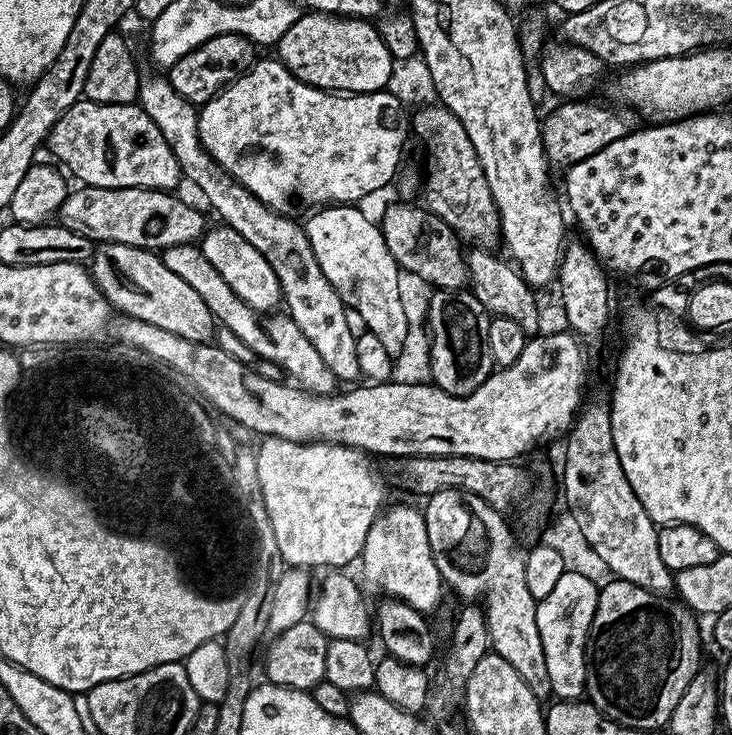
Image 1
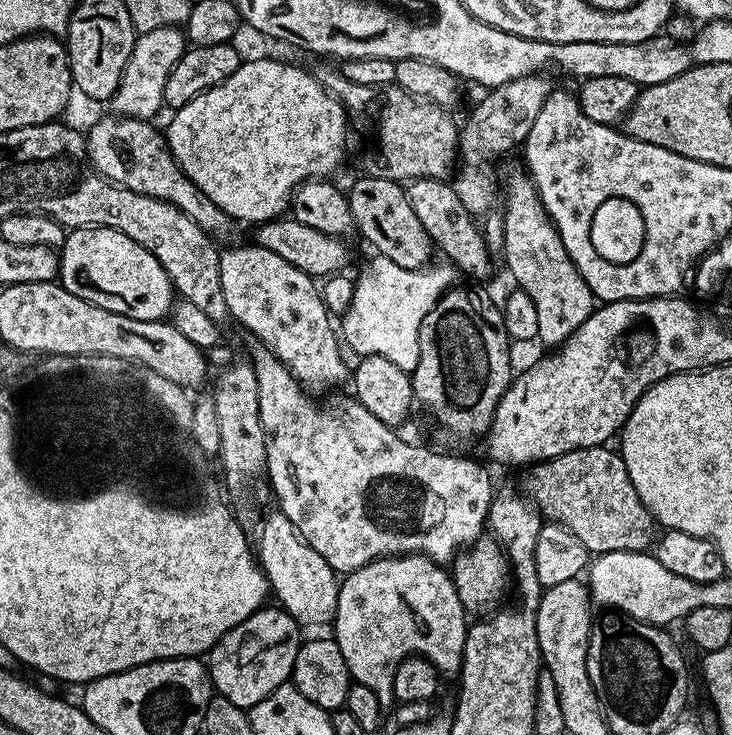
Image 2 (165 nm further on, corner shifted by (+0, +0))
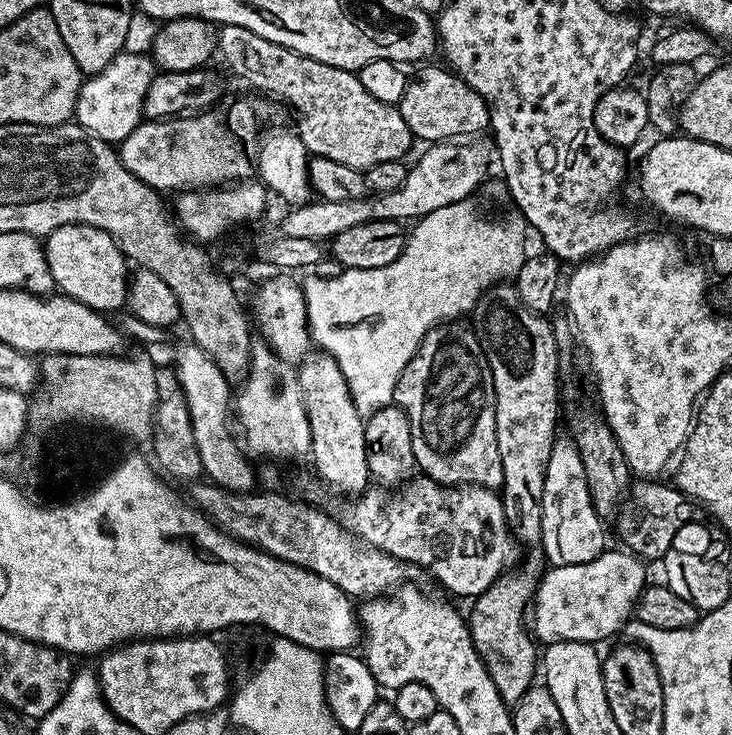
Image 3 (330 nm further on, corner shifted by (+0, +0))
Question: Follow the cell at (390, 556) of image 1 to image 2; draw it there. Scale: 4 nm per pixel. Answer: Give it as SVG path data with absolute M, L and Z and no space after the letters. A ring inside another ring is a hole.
M382 556L379 560L370 562L358 570L347 573L339 581L337 592L337 610L334 619L334 627L336 626L334 639L336 645L338 646L338 650L342 650L342 658L346 658L346 666L348 667L349 674L352 675L353 681L362 686L370 686L370 690L374 690L374 694L378 694L378 702L380 704L388 706L393 703L394 670L404 661L405 656L425 656L441 673L459 673L460 663L464 660L464 639L466 638L470 624L469 621L464 621L466 613L462 602L458 598L458 590L454 586L451 575L441 565L435 564L429 556Z

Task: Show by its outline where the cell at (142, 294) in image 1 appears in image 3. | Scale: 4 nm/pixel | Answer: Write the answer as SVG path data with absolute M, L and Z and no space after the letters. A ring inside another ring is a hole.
M67 224L66 226L58 226L58 230L54 230L46 237L43 245L44 257L50 266L50 274L54 278L57 289L63 295L90 306L95 312L105 314L115 313L127 305L130 291L130 264L124 251L116 245L116 241L110 234L106 234L94 226Z

